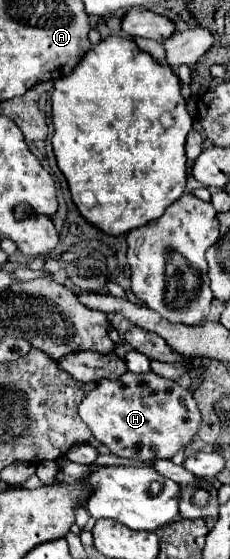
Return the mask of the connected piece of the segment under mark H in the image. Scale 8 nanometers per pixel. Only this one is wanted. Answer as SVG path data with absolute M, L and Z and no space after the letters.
M153 371L149 373L123 373L119 379L103 379L97 381L95 389L85 395L79 405L79 417L91 429L91 433L109 447L113 455L139 459L139 461L153 461L153 459L171 459L177 451L181 451L201 429L201 411L193 393L171 379L159 377Z

